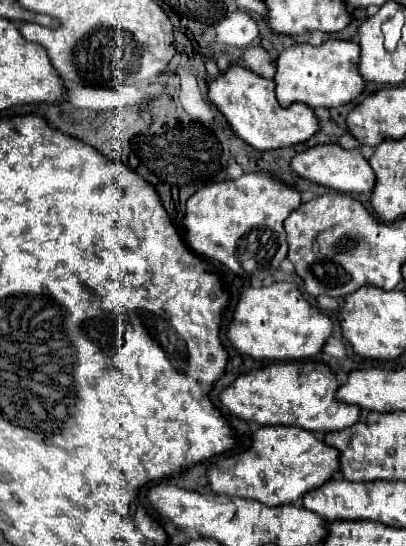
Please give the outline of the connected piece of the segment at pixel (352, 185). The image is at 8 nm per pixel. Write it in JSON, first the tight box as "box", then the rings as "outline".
{"box":[290,144,374,192],"outline":[[[318,144],[312,146],[304,152],[298,152],[292,162],[290,168],[300,176],[306,178],[310,182],[322,184],[326,188],[338,190],[338,192],[370,192],[374,188],[374,170],[370,168],[368,160],[354,148],[354,150],[346,150],[338,144]]]}

